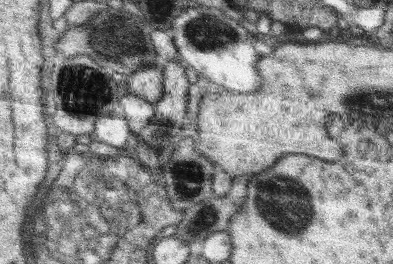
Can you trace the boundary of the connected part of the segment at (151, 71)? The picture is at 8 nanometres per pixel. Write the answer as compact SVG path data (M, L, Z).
M155 58L153 64L131 73L125 84L128 92L150 103L159 101L163 96L164 65L165 62Z

